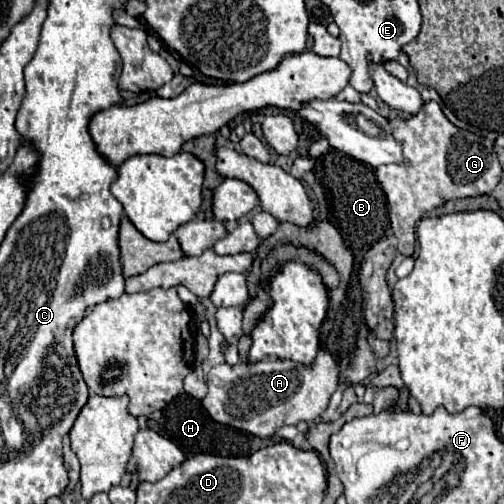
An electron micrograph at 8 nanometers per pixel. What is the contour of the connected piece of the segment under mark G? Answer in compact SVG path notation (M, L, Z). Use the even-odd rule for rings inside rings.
M425 101L421 105L419 113L411 115L409 119L389 119L389 127L393 131L393 139L399 141L401 147L403 147L403 161L377 167L375 175L377 175L377 181L379 181L379 185L381 185L381 189L383 189L385 197L387 197L389 221L391 221L393 233L395 233L395 237L399 241L399 253L413 255L415 241L417 241L415 239L415 229L417 229L417 223L421 221L421 217L427 211L443 205L449 199L463 199L463 197L475 197L475 195L491 193L501 181L503 165L499 163L493 141L455 127L445 117L445 113L437 105L437 101Z

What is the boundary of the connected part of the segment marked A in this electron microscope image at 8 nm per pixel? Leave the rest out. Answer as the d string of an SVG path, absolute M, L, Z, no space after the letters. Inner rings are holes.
M323 349L311 367L281 359L263 359L251 365L243 361L237 365L221 363L209 371L207 385L209 393L201 403L217 423L267 439L283 425L297 425L299 421L311 423L321 417L339 385L339 365L333 355Z

